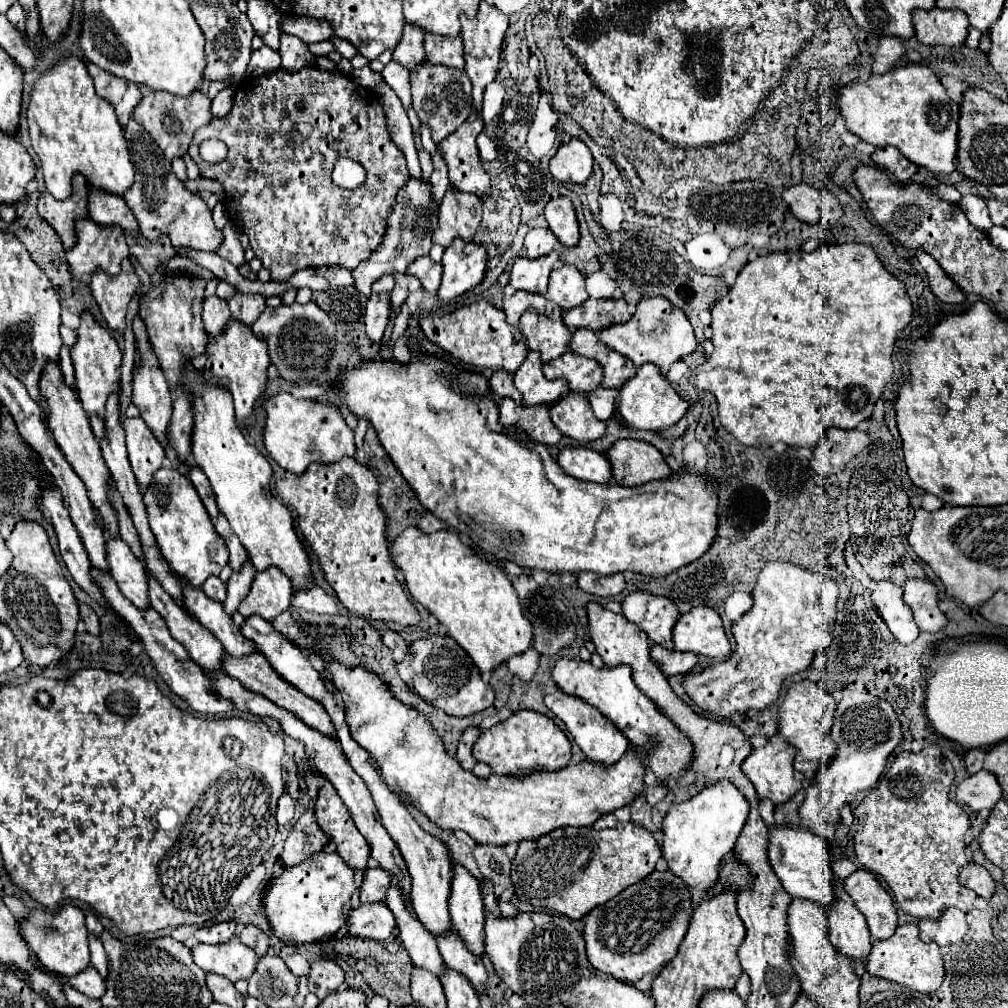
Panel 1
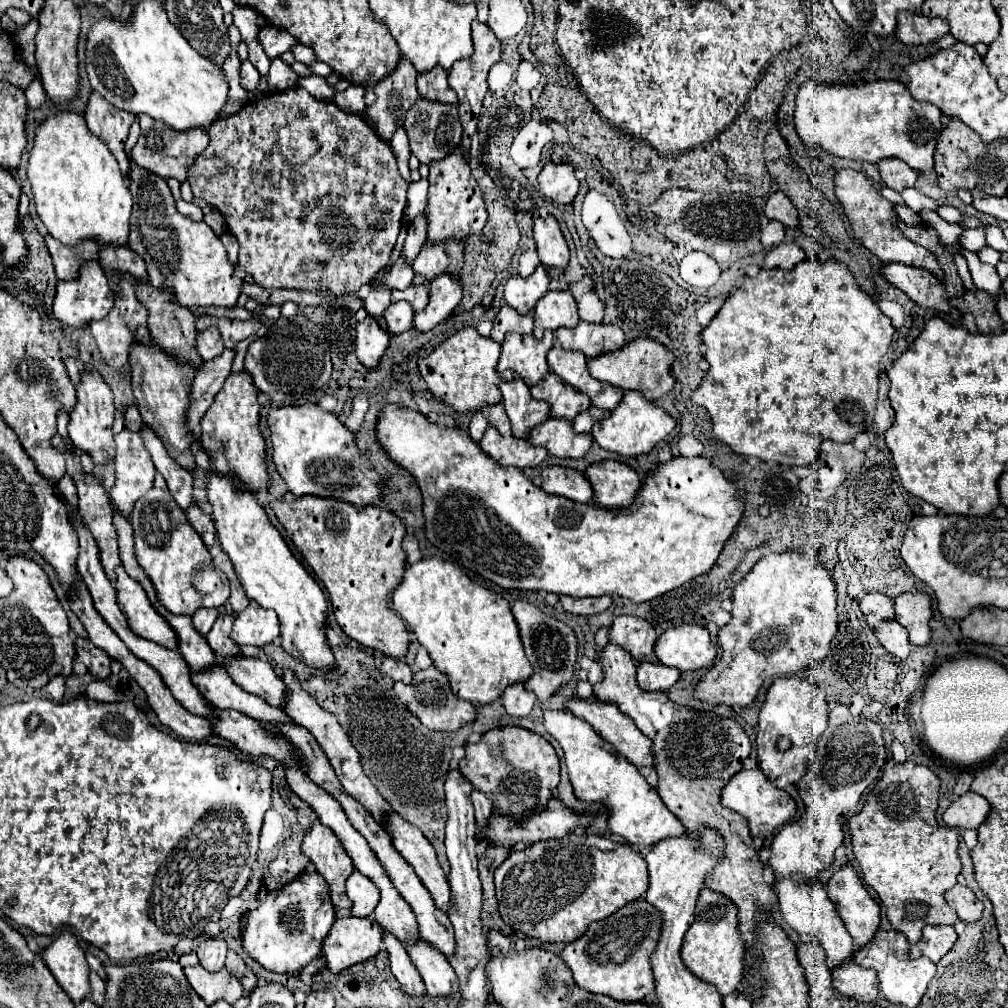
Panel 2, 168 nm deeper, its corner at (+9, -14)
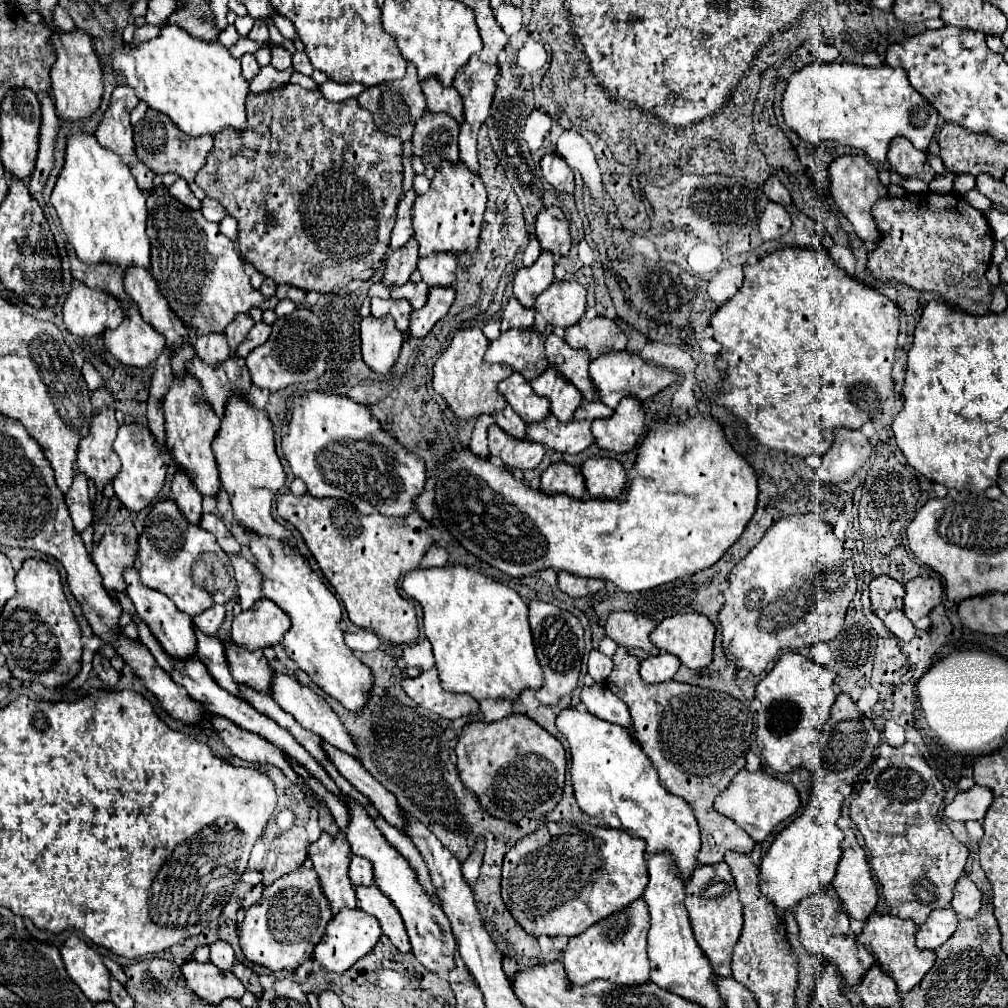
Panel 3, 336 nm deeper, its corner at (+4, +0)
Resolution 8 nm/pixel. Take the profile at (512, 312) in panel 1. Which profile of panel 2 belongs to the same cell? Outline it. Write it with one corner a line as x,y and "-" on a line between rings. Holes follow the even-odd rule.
502,306
498,316
494,318
494,328
492,328
492,338
496,342
502,342
508,332
520,332
520,334
532,334
534,318
528,314
518,314
510,306

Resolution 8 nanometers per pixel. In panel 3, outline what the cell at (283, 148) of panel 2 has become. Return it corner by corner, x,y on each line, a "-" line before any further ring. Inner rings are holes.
285,84
275,90
267,90
261,94
247,96
247,128
243,132
237,130
221,130
215,136
215,146
207,156
207,164
195,178
195,184
205,190
207,198
221,202
229,216
233,216
239,224
239,254
245,262
253,264
265,278
271,278
275,284
289,284
301,290
313,292
331,292
333,288
345,288
353,280
369,280
377,268
383,264
385,254
389,250
389,236
395,224
397,214
397,198
401,194
403,182
403,164
401,164
401,140
389,136
373,124
369,110
361,108
357,98
349,98
343,102
329,102
321,96
319,90
305,90
299,84

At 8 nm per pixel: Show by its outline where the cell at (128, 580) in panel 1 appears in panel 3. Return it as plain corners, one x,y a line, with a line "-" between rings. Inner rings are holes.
135,568
125,570
125,582
127,582
127,596
131,598
139,618
149,626
149,630
153,632
153,636
157,638
161,648
169,656
175,656
177,660
185,660
187,656
193,658
197,652
197,640
195,640
195,626
193,626
193,620
189,618
189,614
181,614
177,610
177,606
173,606
173,602
169,602
169,598
153,592
151,588
145,588
139,582
139,574

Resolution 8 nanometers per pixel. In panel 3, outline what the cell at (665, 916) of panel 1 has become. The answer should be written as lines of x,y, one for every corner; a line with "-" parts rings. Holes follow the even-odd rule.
639,898
629,908
615,912
605,920
593,924
579,936
569,938
569,944
563,952
563,966
567,978
577,986
585,986
599,978
623,986
649,982
647,932
649,932
649,910
645,906
645,900

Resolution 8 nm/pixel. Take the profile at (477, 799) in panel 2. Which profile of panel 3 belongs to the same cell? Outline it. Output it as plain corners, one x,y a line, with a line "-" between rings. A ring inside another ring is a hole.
479,842
475,846
477,850
461,864
461,872
463,872
463,878
467,884
473,884
479,876
479,866
481,866
481,854
483,854
483,842

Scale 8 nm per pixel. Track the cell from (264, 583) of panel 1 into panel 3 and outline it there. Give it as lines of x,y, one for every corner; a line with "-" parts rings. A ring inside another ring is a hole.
263,598
251,610
235,616
231,638
245,650
263,650
279,644
289,626
289,616
275,602

